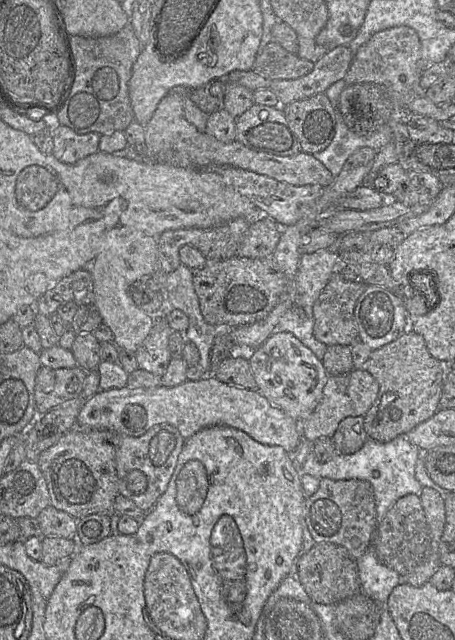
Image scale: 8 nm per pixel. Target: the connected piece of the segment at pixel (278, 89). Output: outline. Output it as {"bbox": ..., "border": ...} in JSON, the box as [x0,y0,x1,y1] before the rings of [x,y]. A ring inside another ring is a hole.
{"bbox":[269,45,352,107],"border":[[[349,45],[337,46],[315,62],[310,73],[297,79],[273,80],[269,89],[277,96],[279,105],[285,107],[294,101],[324,93],[333,83],[344,79],[352,60]]]}

